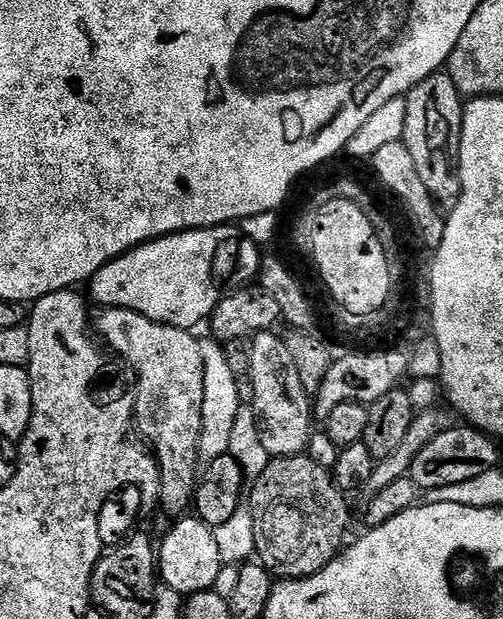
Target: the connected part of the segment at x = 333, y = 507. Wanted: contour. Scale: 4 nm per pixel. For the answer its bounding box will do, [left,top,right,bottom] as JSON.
[249,454,351,579]

